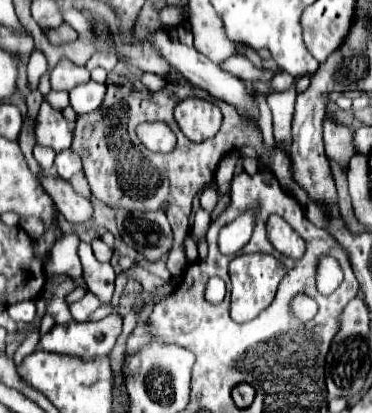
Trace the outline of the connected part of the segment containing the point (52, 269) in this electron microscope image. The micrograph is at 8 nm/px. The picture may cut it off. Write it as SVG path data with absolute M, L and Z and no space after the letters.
M65 233L63 239L57 239L51 249L51 263L45 267L47 275L67 275L71 279L81 277L81 261L77 257L79 235Z

